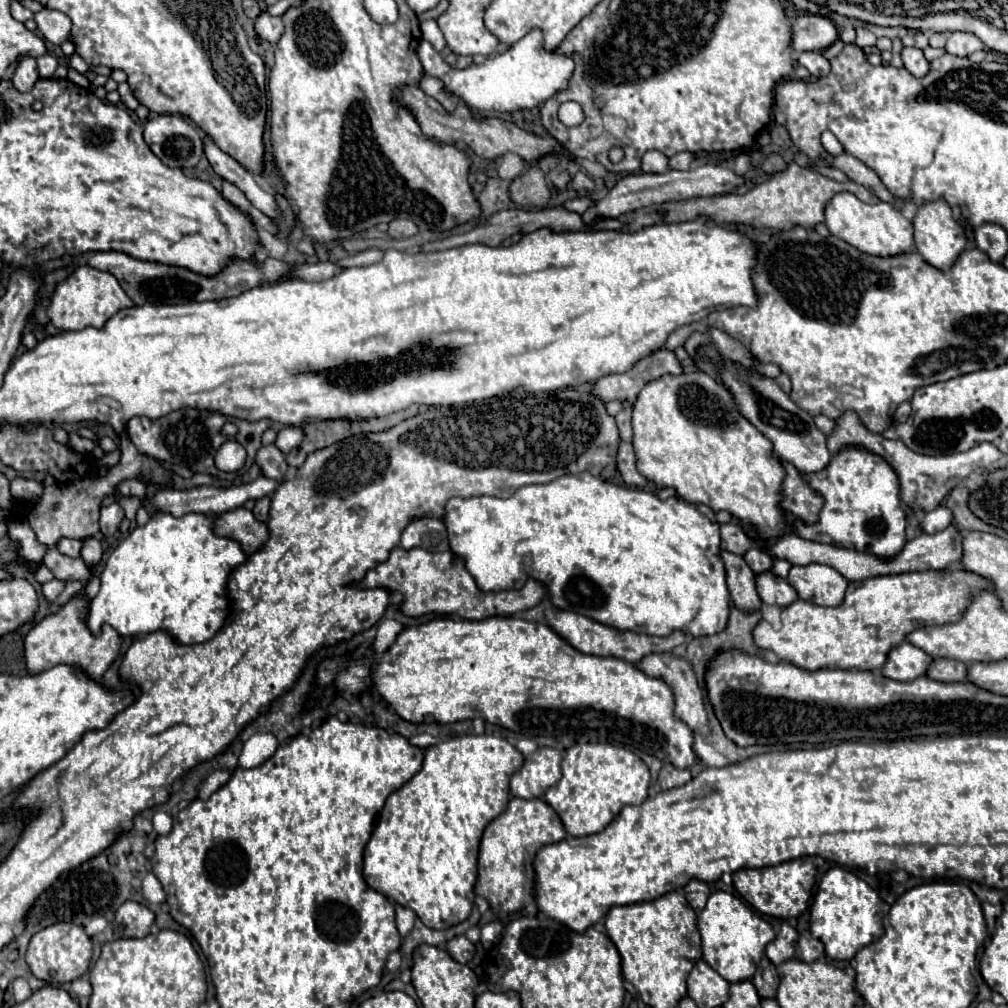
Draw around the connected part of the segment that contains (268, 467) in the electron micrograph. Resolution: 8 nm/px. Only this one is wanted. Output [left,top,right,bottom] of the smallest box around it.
[256,444,288,480]

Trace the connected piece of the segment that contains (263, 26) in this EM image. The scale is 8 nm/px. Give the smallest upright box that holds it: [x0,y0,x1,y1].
[256,12,284,42]

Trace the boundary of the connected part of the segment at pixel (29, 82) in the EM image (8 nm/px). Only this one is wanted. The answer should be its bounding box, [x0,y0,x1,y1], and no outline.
[12,56,40,92]

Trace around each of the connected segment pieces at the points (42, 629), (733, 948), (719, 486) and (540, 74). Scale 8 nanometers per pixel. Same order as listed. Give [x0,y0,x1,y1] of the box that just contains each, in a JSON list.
[[24,594,120,680],[698,892,776,982],[632,372,784,548],[418,30,574,112]]

